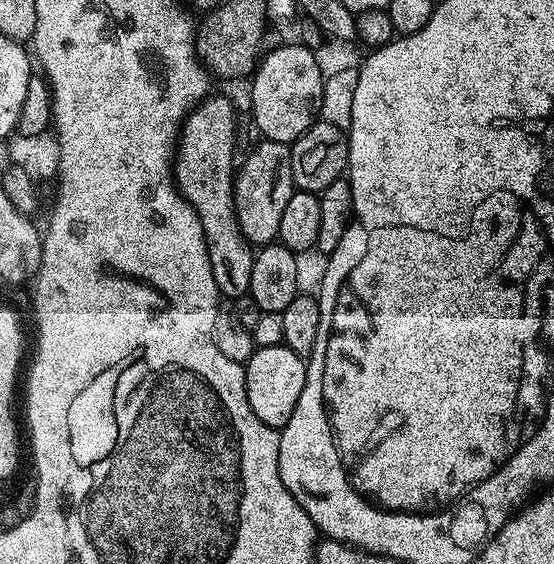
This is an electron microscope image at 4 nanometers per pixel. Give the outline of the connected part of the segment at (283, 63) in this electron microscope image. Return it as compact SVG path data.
M278 44L275 50L267 49L252 75L250 110L254 113L254 126L265 141L292 144L316 121L324 77L314 59L314 50L304 45Z

